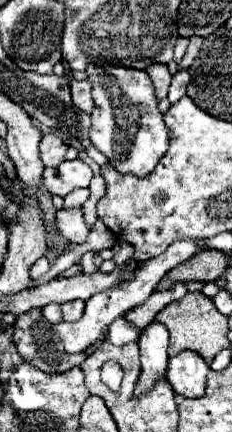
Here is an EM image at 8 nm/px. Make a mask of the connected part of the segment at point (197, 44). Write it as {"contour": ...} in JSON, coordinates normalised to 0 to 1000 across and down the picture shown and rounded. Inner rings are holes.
{"contour":[[[836,83],[819,88],[806,118],[793,132],[784,134],[784,139],[772,144],[772,153],[767,153],[772,162],[815,157],[828,150],[841,134],[858,125],[875,97],[879,97],[879,88],[871,86]]]}

